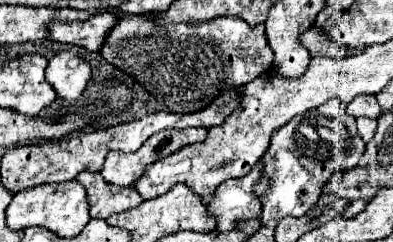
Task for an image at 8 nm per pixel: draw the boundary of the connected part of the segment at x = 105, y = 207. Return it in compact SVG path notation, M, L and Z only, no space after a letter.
M85 170L75 180L79 180L83 184L83 188L87 190L91 218L103 218L105 220L111 214L125 212L125 210L139 206L143 202L141 194L135 188L113 186L113 184L105 182L99 172L91 174Z

